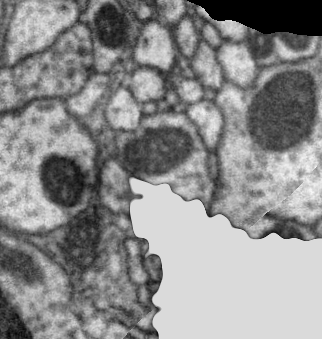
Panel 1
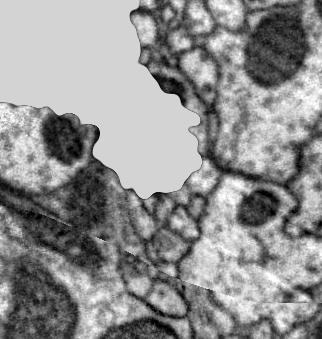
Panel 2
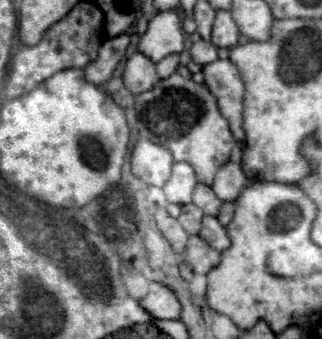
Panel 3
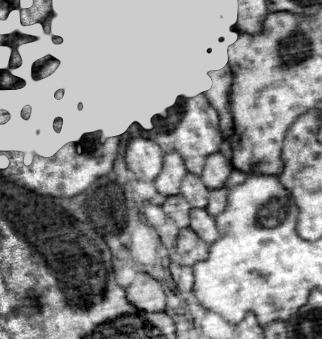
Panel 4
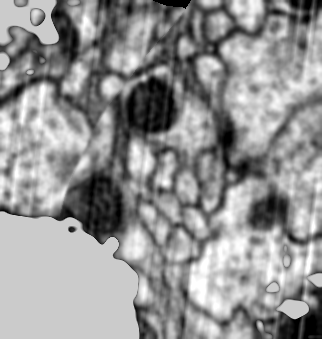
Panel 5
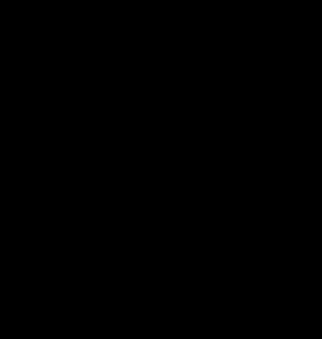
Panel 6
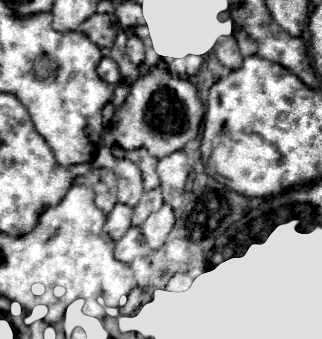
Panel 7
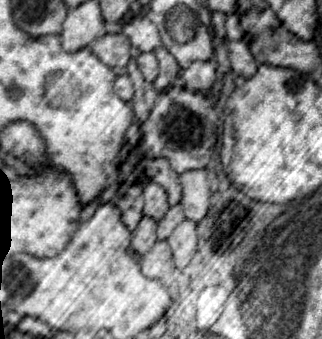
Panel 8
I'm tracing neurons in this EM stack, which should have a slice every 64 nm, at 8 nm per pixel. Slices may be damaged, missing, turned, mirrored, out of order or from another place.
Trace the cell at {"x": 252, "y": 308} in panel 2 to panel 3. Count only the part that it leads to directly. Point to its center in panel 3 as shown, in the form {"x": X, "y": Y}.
{"x": 272, "y": 223}

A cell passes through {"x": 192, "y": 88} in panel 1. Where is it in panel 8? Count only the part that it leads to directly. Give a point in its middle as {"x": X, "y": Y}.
{"x": 147, "y": 64}

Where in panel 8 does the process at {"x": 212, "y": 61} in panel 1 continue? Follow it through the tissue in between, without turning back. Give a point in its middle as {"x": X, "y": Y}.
{"x": 113, "y": 51}

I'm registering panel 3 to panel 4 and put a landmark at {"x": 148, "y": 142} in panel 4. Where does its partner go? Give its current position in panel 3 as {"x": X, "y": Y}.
{"x": 158, "y": 150}

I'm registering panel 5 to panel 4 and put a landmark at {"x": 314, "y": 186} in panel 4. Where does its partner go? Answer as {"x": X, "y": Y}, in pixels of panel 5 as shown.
{"x": 307, "y": 188}

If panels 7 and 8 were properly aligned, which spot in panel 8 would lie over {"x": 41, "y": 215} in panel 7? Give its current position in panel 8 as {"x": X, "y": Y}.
{"x": 66, "y": 238}

